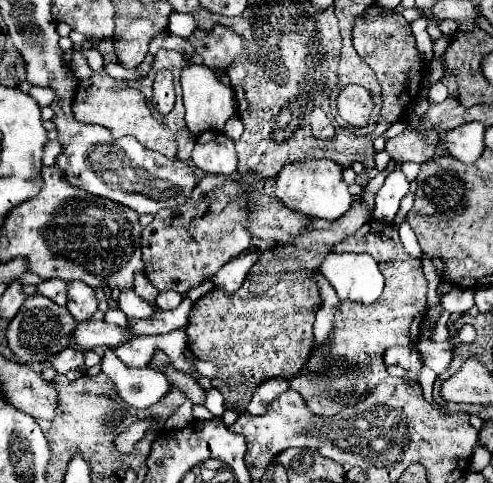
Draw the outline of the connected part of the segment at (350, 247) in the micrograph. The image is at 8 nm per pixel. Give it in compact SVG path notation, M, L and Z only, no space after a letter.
M371 221L371 226L365 223L354 237L357 240L350 236L337 244L336 253L370 254L377 261L379 271L385 275L385 289L373 305L347 305L347 301L339 301L327 343L309 355L299 375L293 377L297 379L295 383L289 379L289 387L305 399L305 405L315 415L335 415L345 407L367 399L373 387L389 375L383 363L385 351L393 345L415 345L427 313L427 281L421 263L405 253L397 227L383 221Z

